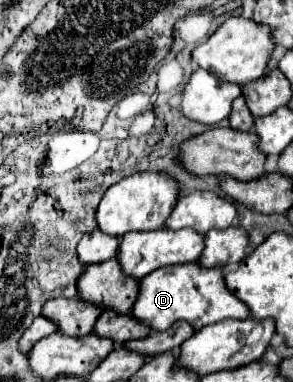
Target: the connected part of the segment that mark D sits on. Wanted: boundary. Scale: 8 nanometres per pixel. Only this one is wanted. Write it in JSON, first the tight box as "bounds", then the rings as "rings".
{"bounds":[130,263,248,331],"rings":[[[196,263],[156,269],[148,277],[140,279],[138,297],[130,309],[130,315],[152,331],[166,331],[178,319],[188,321],[194,329],[202,329],[228,317],[248,319],[248,313],[248,307],[226,289],[222,269],[202,269]]]}

